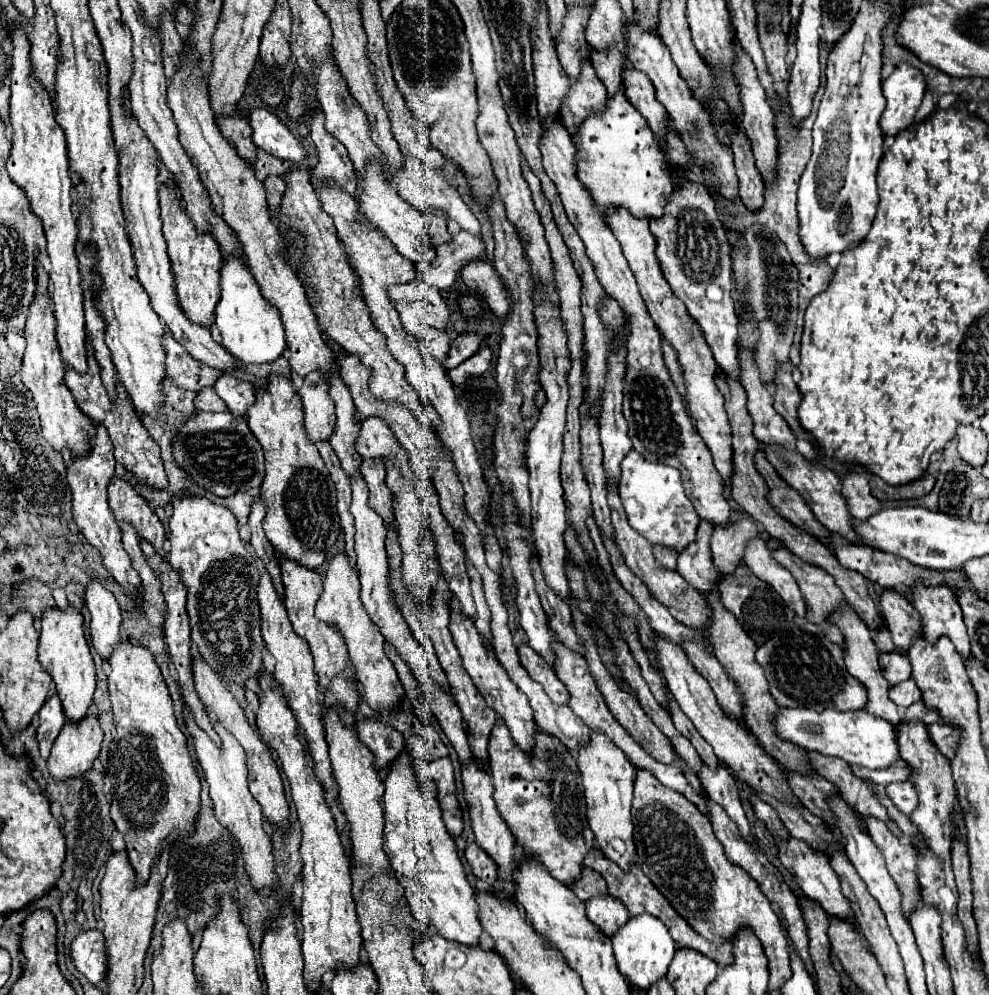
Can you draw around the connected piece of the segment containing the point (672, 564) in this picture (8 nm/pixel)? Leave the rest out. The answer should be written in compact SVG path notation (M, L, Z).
M654 546L652 548L652 554L654 554L654 558L656 558L656 562L658 562L660 568L666 568L666 570L674 570L676 568L678 554L666 552L666 550L662 550L662 546Z

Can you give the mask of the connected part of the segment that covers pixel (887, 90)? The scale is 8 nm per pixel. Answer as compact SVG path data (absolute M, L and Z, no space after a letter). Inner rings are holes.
M908 64L896 66L890 78L882 84L886 98L886 108L880 118L880 128L884 136L896 136L912 124L912 118L924 98L924 78Z

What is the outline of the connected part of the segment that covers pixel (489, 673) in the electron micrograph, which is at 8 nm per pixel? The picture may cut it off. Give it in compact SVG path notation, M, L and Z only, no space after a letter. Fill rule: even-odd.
M452 610L452 614L450 614L450 632L454 636L454 644L462 654L462 662L464 662L466 672L470 674L476 690L482 694L486 704L498 714L498 718L506 724L506 728L510 730L512 740L518 744L518 748L522 752L526 752L526 754L532 754L536 722L534 722L534 712L532 712L532 708L528 704L526 694L522 694L518 690L518 686L514 686L514 682L508 680L508 674L502 670L502 666L498 666L498 658L490 650L486 650L482 646L482 636L476 632L476 626L474 626L472 620L462 618L462 614Z

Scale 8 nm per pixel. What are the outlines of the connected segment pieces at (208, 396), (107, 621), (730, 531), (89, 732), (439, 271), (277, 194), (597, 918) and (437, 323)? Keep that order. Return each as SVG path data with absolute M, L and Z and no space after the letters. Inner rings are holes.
M212 388L200 390L194 398L194 406L196 410L206 410L206 412L224 412L226 404L222 402L222 398L218 398L218 394L214 394Z
M90 582L86 588L86 606L90 610L90 640L102 660L112 656L114 646L120 642L120 608L110 590L100 582Z
M740 516L740 520L728 528L716 528L710 540L712 562L722 576L734 574L742 562L742 550L746 538L758 536L758 526L750 516Z
M86 716L78 726L70 726L70 722L66 722L48 758L50 776L56 782L82 778L92 770L92 764L98 758L102 738L104 734L98 718Z
M472 234L454 236L454 238L452 238L452 244L440 244L440 246L436 246L436 260L422 270L422 278L424 278L426 282L430 282L436 290L446 290L446 288L450 288L450 286L454 284L454 278L456 278L458 270L460 270L470 258L480 256L484 250L486 250L486 246L484 246L484 240L482 240L482 238L474 238Z
M278 176L266 178L264 188L266 188L268 206L278 206L278 198L282 198L282 190L286 190L286 184L282 182L282 178L278 178Z
M610 896L592 898L586 902L586 916L598 928L598 932L608 938L612 938L630 918L622 902L616 902L616 898Z
M432 290L430 298L424 298L424 300L418 300L418 302L410 302L410 304L398 302L396 310L400 312L400 320L402 320L404 330L416 340L430 340L430 330L444 330L446 324L448 324L448 318L450 318L450 310L436 290Z

